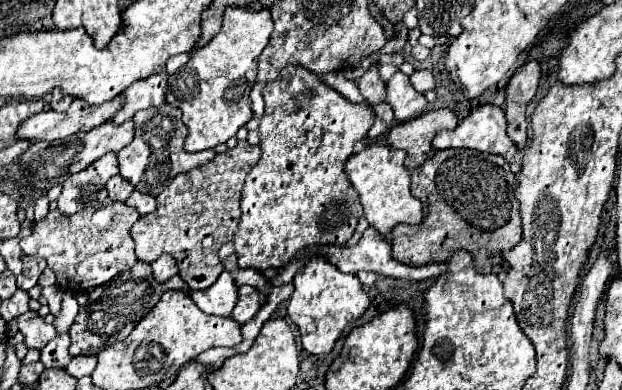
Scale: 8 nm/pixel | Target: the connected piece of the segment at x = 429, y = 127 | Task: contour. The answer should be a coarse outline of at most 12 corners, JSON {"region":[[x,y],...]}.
{"region":[[452,110],[398,122],[388,144],[406,152],[404,166],[432,158],[432,138],[458,126]]}

